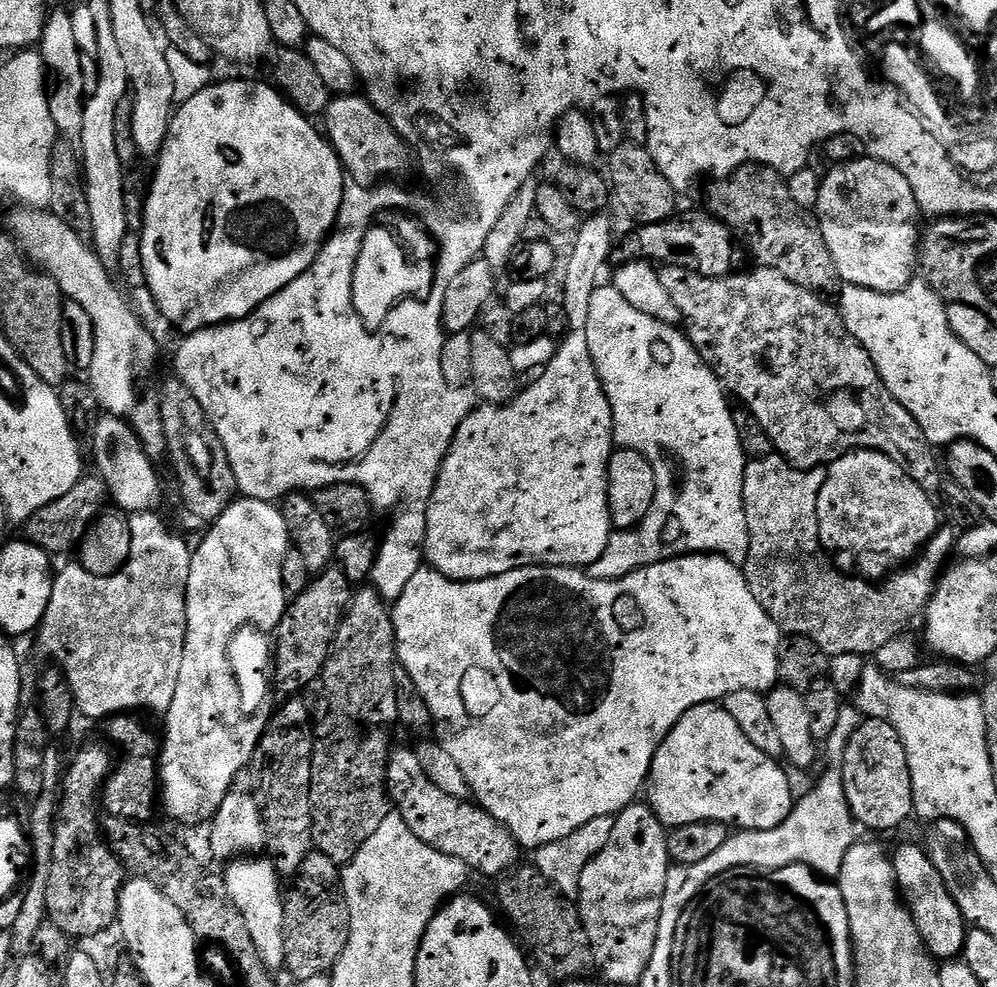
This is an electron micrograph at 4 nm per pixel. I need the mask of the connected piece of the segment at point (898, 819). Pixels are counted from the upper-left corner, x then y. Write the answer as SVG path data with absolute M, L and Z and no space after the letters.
M871 718L861 723L860 729L846 746L844 789L852 819L861 829L888 832L891 828L906 823L908 816L913 815L910 762L906 762L906 750L894 726L890 726L885 720Z

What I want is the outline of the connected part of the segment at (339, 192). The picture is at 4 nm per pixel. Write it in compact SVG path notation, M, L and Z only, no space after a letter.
M224 80L221 84L212 82L207 88L202 89L200 93L194 95L194 98L190 98L189 101L186 101L175 109L172 117L172 125L168 127L168 137L158 157L158 163L160 163L160 165L156 168L156 177L152 180L152 189L146 192L146 199L144 200L144 211L142 213L144 229L140 232L140 264L144 267L144 276L148 279L148 288L152 291L152 300L156 303L157 310L160 311L174 327L181 328L181 333L197 332L203 328L213 328L216 324L227 324L230 320L241 320L249 316L255 308L262 306L262 302L266 302L274 294L278 294L286 286L290 286L290 282L294 282L294 278L301 276L302 273L311 266L314 258L318 258L321 246L324 245L325 240L328 239L328 235L332 233L332 229L336 226L336 219L342 206L344 185L346 183L344 166L341 164L338 154L332 149L332 145L328 143L325 133L321 131L317 125L316 129L315 126L312 125L315 123L313 123L309 117L305 116L295 104L285 99L271 83L268 84L255 84L252 80Z

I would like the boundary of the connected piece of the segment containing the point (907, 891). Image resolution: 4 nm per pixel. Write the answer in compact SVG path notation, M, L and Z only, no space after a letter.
M919 843L898 845L890 859L902 903L914 918L914 926L918 926L918 934L922 934L922 942L937 961L957 959L964 951L968 928L962 910L958 910L958 902L950 898L950 890L946 890L946 882L942 882L942 874L934 870L934 862L930 862Z

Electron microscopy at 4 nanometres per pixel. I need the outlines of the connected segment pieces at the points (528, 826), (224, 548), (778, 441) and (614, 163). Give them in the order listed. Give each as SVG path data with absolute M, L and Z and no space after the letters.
M689 554L674 556L645 568L639 568L626 578L599 580L590 578L587 571L578 568L550 568L529 566L515 568L485 580L451 580L431 566L422 566L402 590L391 609L398 664L414 678L414 686L426 698L435 731L440 731L438 742L458 762L458 770L468 783L475 803L486 809L502 826L512 831L512 837L521 849L535 850L550 842L574 834L578 826L594 822L594 818L615 816L641 795L648 782L648 771L654 762L658 746L674 730L674 726L694 706L722 702L734 690L754 690L765 694L781 683L780 627L762 610L762 602L754 598L744 577L743 567L724 556Z
M237 498L233 500L232 504L229 508L226 509L224 513L222 513L217 520L211 521L208 533L204 536L204 541L201 542L200 545L195 545L192 561L190 562L190 578L188 579L188 585L186 586L186 646L182 650L182 670L178 673L178 690L174 690L174 702L170 702L170 710L166 714L166 720L168 720L168 725L165 726L164 732L162 731L162 747L160 750L160 778L158 781L159 787L162 789L162 808L168 811L168 816L172 820L177 820L180 824L200 824L205 820L205 822L211 821L216 811L222 805L223 799L226 798L229 792L233 791L236 779L240 776L240 771L243 770L244 767L247 766L248 763L253 763L253 760L258 752L260 741L256 739L256 728L252 728L252 724L244 724L244 720L240 720L240 715L243 714L242 706L240 705L240 696L239 696L239 684L235 680L235 676L230 676L228 674L228 664L230 663L230 658L228 657L228 644L234 638L237 631L240 628L246 627L248 625L252 625L256 628L261 628L263 630L274 630L280 623L282 622L282 618L284 617L284 611L288 609L288 605L290 603L290 597L287 592L284 590L284 583L282 582L282 558L286 558L286 554L288 553L288 549L290 547L290 541L288 539L288 531L286 530L286 522L284 521L283 511L275 503L266 501L266 500L250 500L247 498Z
M664 266L659 269L659 273L662 286L666 286L666 290L670 292L670 298L678 310L682 321L682 331L691 342L692 349L698 353L706 367L720 379L720 383L724 385L725 389L733 397L736 395L740 399L737 401L743 407L748 408L750 414L754 414L754 418L758 418L762 430L766 430L766 434L770 438L773 449L795 468L803 469L825 467L833 460L837 460L839 456L845 456L848 452L857 450L881 452L886 454L886 458L898 462L898 466L902 466L902 470L906 470L906 474L910 474L910 478L914 478L914 482L918 482L918 486L922 486L924 492L939 493L942 488L942 464L941 461L940 464L936 461L937 449L926 438L922 426L918 426L918 422L914 422L914 414L910 414L910 410L906 410L906 406L902 406L902 402L898 402L894 398L894 394L890 394L890 390L886 390L886 382L882 382L880 371L874 366L874 358L870 358L870 354L860 345L858 338L854 338L854 334L850 334L844 329L844 319L840 317L839 311L833 305L831 308L824 301L827 299L821 298L817 293L808 292L802 286L794 286L794 282L790 282L790 278L782 278L782 274L778 274L778 270L759 266L753 267L753 269L753 272L738 273L739 271L737 271L735 274L729 274L717 280L687 272L684 268Z
M625 142L618 150L607 153L608 172L606 179L610 185L611 195L624 207L628 216L636 219L637 225L653 224L673 219L676 208L677 189L658 170L654 158L643 144Z

